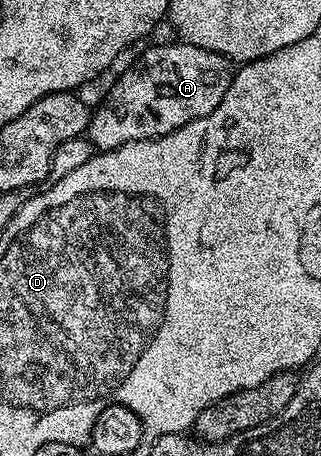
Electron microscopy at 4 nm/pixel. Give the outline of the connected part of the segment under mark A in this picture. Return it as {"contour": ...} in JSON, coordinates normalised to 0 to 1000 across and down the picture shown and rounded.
{"contour":[[[573,94],[551,99],[477,99],[439,116],[439,127],[405,151],[377,160],[377,171],[340,195],[305,239],[287,241],[271,298],[290,311],[293,329],[324,331],[383,322],[411,309],[455,309],[461,300],[505,300],[539,292],[614,257],[642,257],[682,235],[682,217],[713,195],[720,143],[670,112],[632,112]]]}

